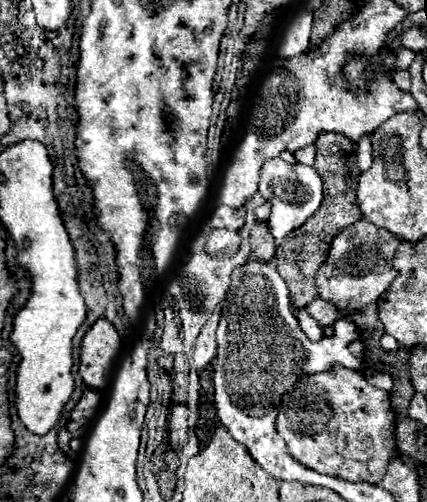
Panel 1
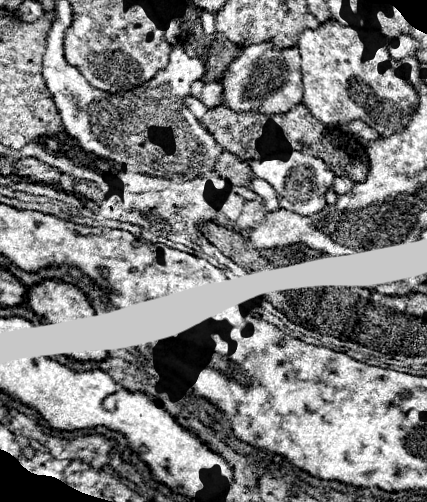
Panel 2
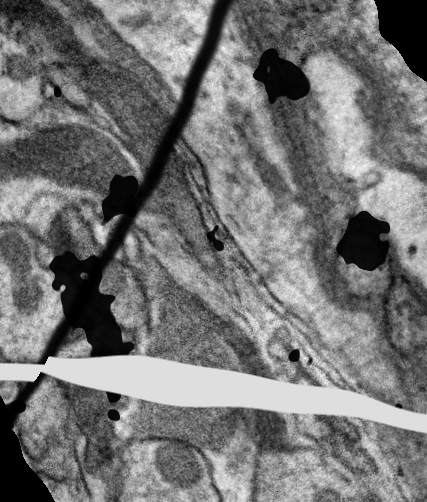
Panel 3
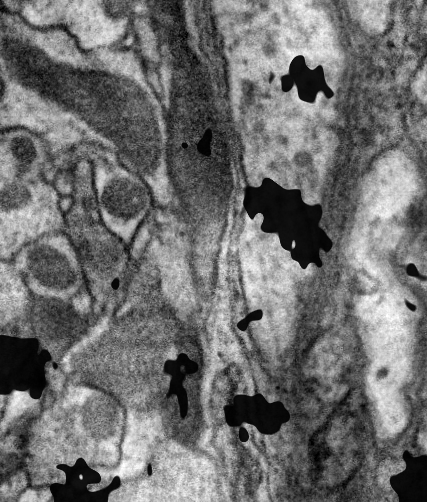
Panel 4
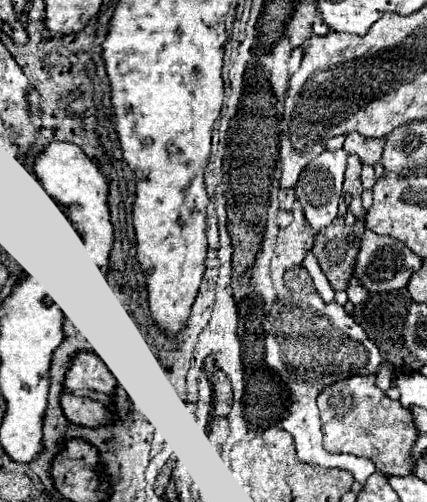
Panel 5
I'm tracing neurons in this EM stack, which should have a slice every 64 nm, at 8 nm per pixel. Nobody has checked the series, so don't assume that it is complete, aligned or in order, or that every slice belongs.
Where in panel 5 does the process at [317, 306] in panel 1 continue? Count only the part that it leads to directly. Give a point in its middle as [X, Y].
[356, 292]

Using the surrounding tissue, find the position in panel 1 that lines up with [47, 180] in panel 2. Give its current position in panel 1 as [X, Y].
[177, 417]

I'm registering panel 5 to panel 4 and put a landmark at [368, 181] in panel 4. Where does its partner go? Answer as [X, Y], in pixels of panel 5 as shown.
[83, 166]

